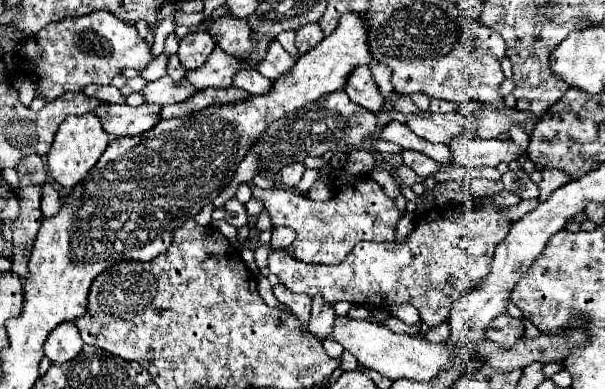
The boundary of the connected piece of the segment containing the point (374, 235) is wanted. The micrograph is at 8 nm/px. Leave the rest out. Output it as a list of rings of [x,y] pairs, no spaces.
[[[345,169],[339,171],[335,179],[337,189],[329,201],[313,201],[309,197],[297,195],[283,189],[261,189],[253,187],[253,199],[263,203],[269,213],[273,227],[289,227],[297,233],[293,241],[293,257],[305,263],[325,263],[333,265],[343,261],[343,257],[355,247],[357,241],[393,241],[397,231],[397,221],[401,211],[397,211],[393,199],[389,199],[383,189],[367,173],[351,175]]]

